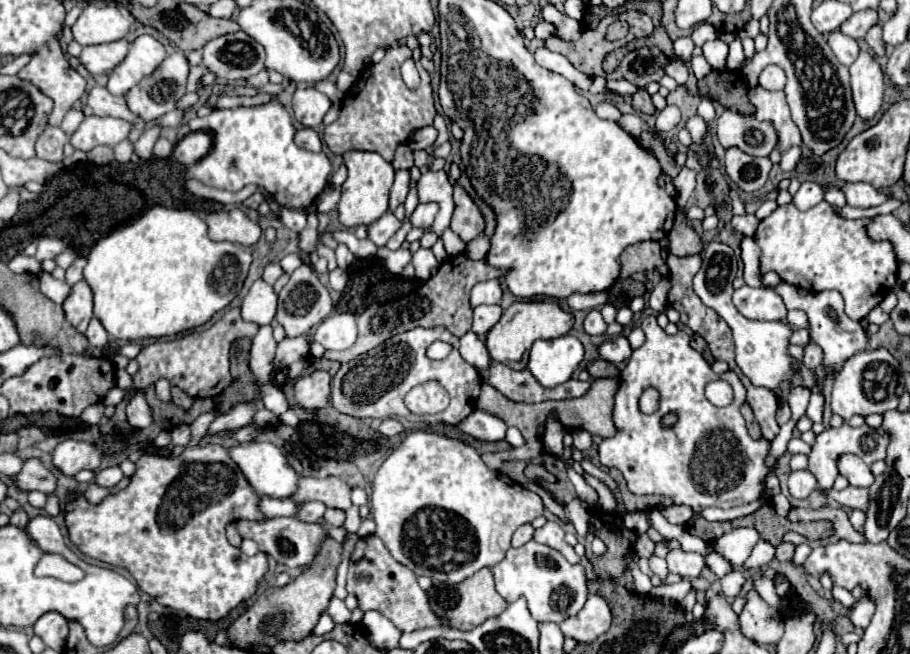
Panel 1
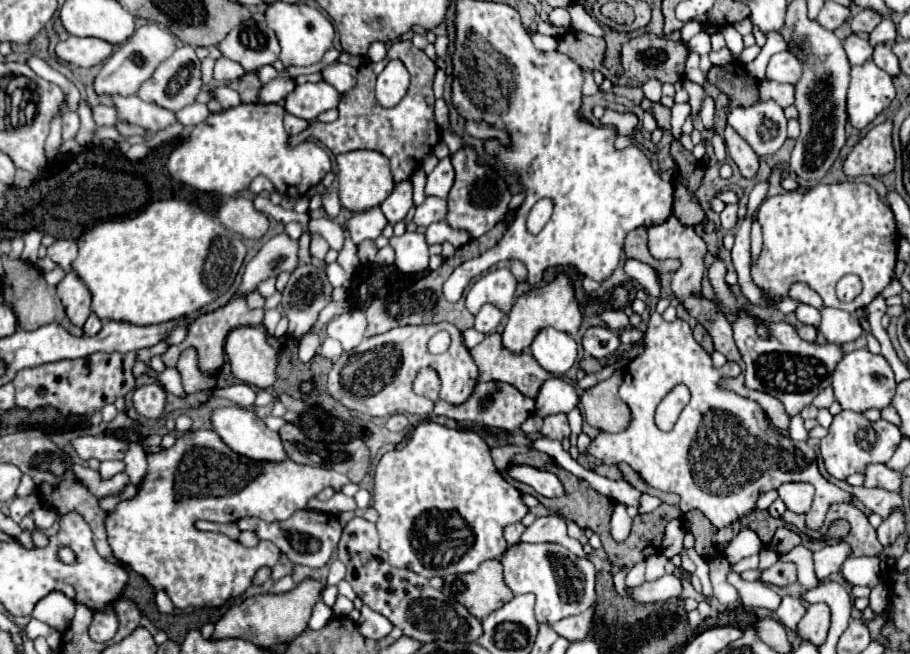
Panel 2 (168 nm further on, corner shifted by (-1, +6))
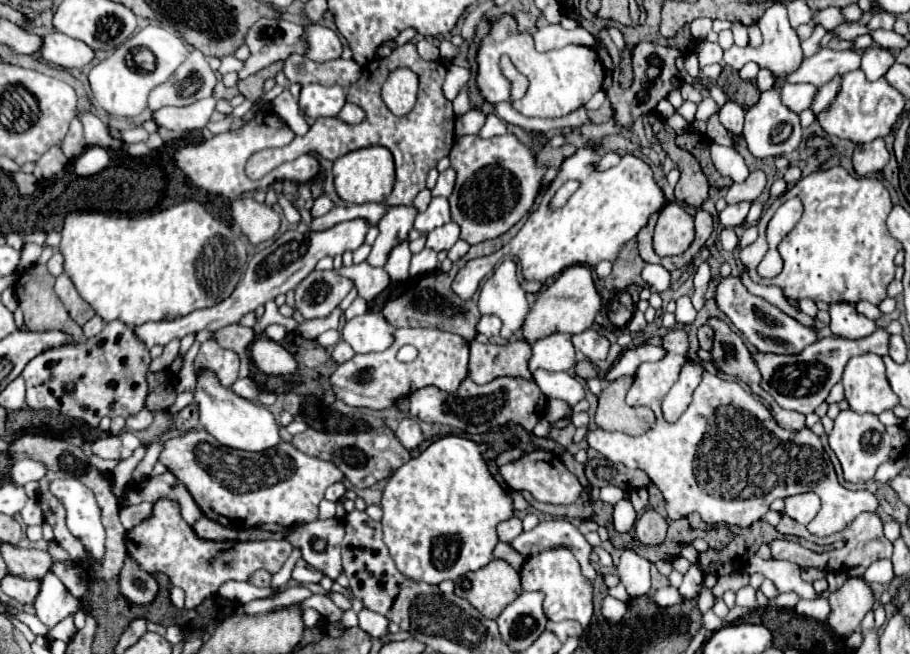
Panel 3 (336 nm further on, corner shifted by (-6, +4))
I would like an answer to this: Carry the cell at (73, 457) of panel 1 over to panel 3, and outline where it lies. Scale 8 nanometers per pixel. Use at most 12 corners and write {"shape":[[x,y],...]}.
{"shape":[[115,435],[91,443],[103,459],[121,459],[121,439]]}

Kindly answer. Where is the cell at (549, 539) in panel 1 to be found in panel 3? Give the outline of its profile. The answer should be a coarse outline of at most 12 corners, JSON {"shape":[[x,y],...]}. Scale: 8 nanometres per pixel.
{"shape":[[563,519],[541,521],[521,533],[511,547],[525,557],[567,547],[585,577],[595,579],[591,545],[577,525]]}

